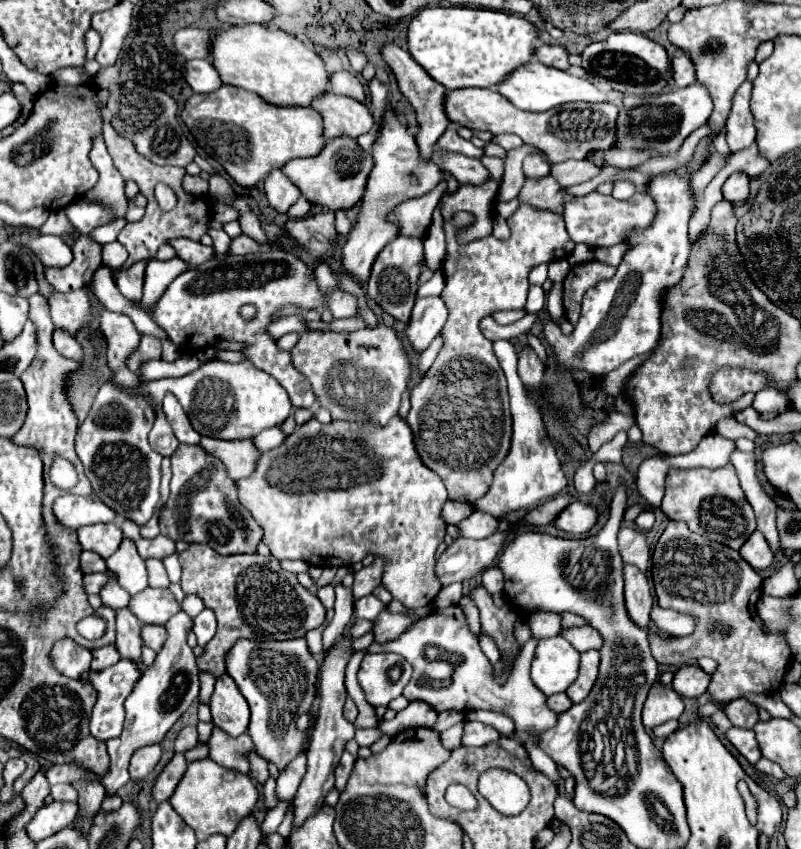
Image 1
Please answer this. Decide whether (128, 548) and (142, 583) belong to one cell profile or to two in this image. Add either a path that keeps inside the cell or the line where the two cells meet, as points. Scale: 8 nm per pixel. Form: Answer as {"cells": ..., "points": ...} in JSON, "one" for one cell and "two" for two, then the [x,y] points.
{"cells":"one","points":[[123,568]]}

